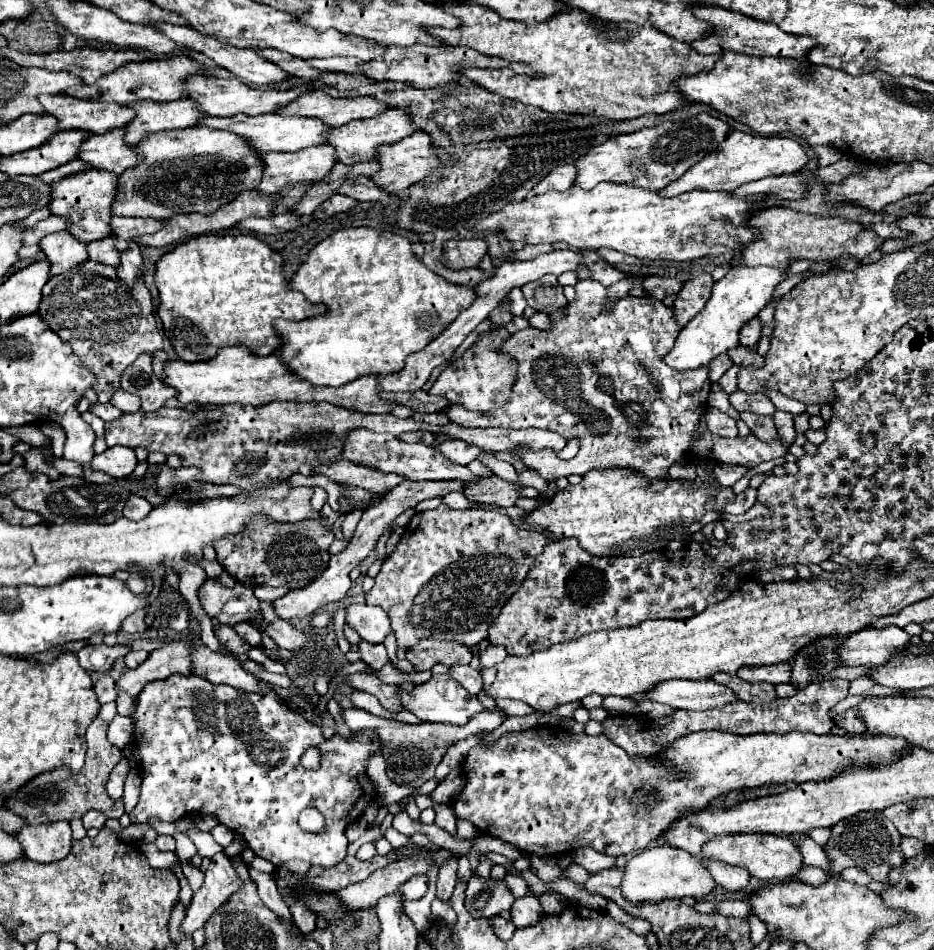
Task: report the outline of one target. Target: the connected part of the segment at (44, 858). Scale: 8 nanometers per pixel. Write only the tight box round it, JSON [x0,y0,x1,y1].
[14,820,72,864]

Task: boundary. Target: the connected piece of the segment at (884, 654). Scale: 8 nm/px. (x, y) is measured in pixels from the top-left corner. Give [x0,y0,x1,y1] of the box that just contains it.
[838,626,908,666]

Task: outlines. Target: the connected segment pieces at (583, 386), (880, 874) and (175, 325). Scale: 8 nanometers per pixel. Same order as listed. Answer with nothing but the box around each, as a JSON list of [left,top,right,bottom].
[[446,280,788,482],[826,812,904,882],[156,234,326,362]]

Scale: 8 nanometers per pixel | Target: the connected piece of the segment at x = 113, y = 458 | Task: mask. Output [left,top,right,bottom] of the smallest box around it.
[90,446,138,478]

